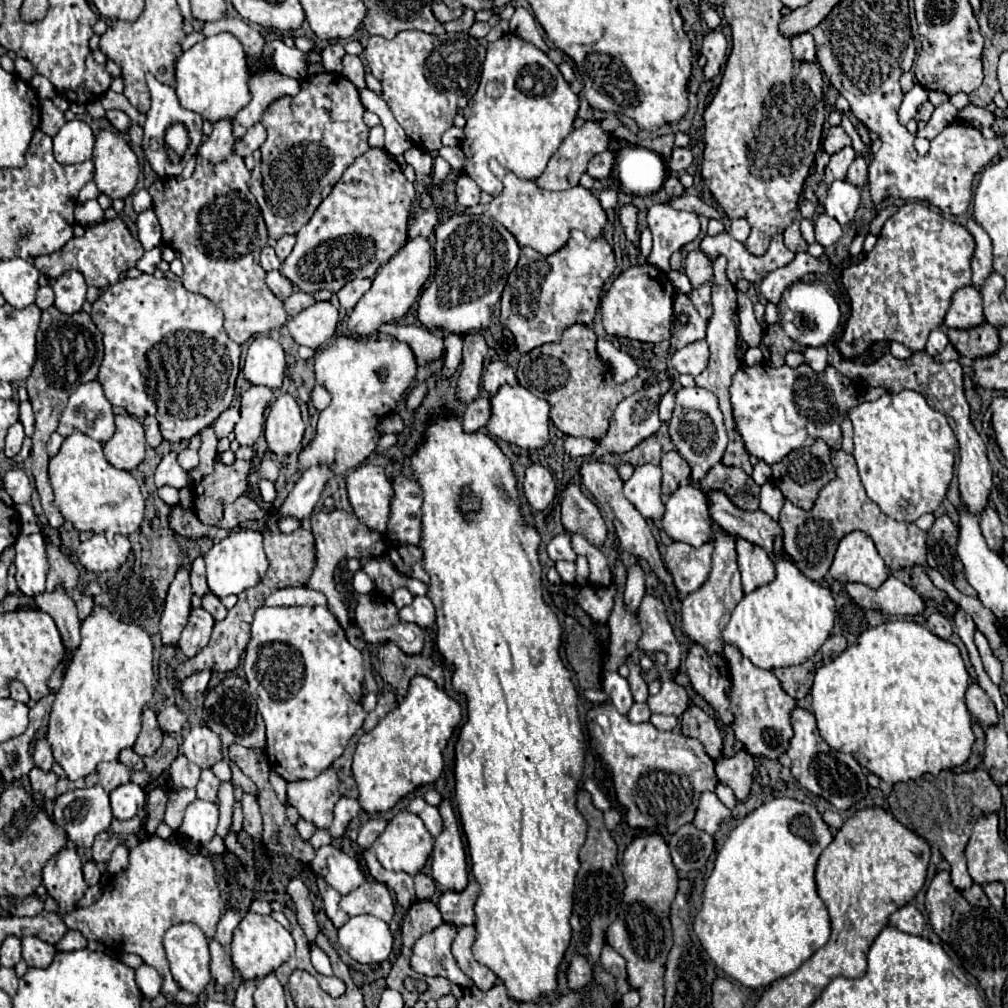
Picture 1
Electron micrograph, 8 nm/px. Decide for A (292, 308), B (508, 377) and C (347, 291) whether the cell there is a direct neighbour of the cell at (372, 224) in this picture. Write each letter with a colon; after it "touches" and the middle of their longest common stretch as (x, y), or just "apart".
A: touches (304, 291)
B: apart
C: touches (353, 279)

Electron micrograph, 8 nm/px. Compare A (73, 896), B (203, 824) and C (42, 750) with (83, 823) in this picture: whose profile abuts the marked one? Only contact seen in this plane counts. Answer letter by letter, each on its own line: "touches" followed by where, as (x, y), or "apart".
A: touches (75, 848)
B: apart
C: apart

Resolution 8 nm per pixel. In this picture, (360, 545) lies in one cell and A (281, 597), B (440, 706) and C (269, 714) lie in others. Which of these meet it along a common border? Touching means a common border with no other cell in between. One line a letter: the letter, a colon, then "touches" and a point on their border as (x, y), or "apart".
A: touches (318, 591)
B: apart
C: touches (335, 617)

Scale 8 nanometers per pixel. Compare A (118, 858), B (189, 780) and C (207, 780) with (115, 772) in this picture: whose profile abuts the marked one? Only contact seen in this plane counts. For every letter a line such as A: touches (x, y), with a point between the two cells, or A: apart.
A: apart
B: apart
C: apart

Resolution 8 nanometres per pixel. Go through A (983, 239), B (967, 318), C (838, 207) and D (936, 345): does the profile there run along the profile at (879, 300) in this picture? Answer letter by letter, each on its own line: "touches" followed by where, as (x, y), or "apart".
A: touches (973, 250)
B: touches (951, 301)
C: apart
D: touches (929, 334)

